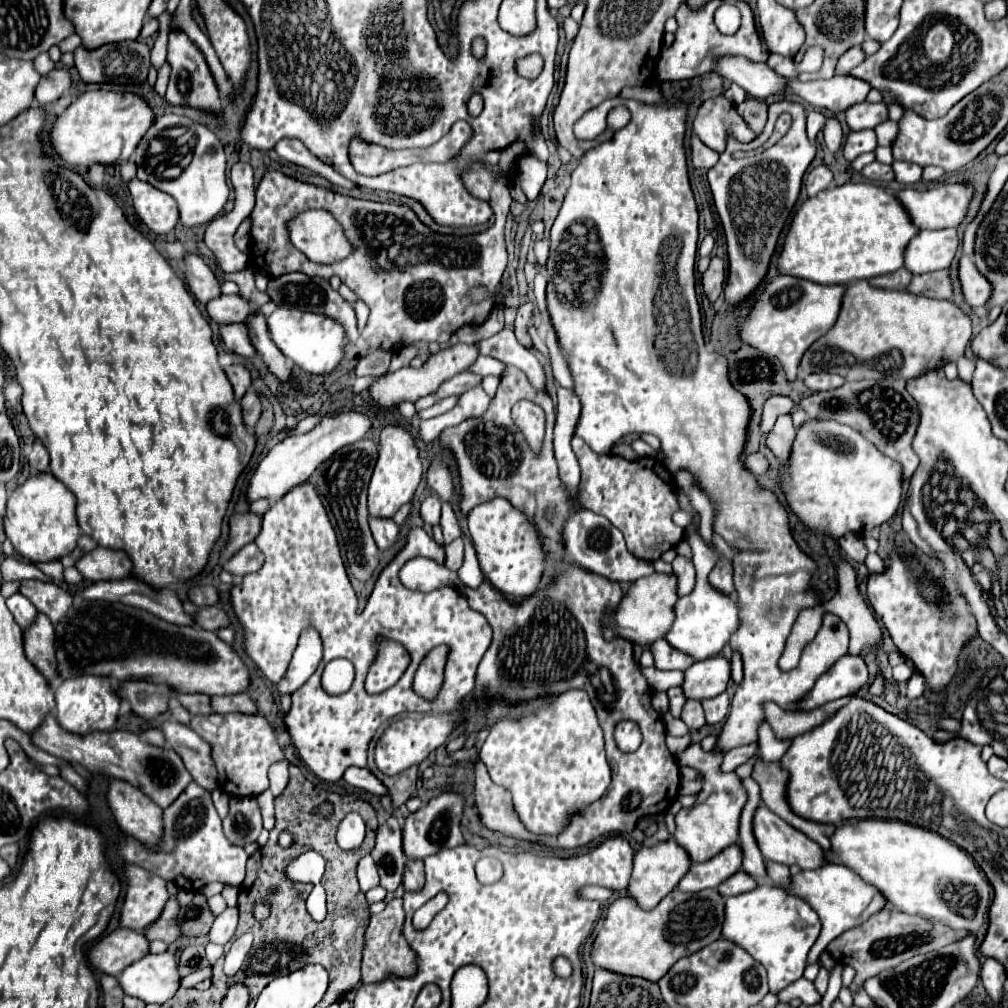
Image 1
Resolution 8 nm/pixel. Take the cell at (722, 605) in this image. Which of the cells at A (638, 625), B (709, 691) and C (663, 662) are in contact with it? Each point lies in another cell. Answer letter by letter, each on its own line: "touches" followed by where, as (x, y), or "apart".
A: touches (673, 617)
B: touches (706, 658)
C: touches (678, 650)

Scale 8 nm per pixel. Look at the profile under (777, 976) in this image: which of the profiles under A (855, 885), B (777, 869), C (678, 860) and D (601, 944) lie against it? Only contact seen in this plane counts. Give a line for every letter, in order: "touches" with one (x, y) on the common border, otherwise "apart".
A: touches (817, 916)
B: touches (777, 885)
C: apart
D: touches (723, 919)

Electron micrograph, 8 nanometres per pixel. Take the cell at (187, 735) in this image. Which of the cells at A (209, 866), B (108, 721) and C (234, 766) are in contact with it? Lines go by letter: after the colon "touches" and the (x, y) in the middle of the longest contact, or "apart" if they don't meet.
A: touches (201, 785)
B: apart
C: touches (210, 749)

